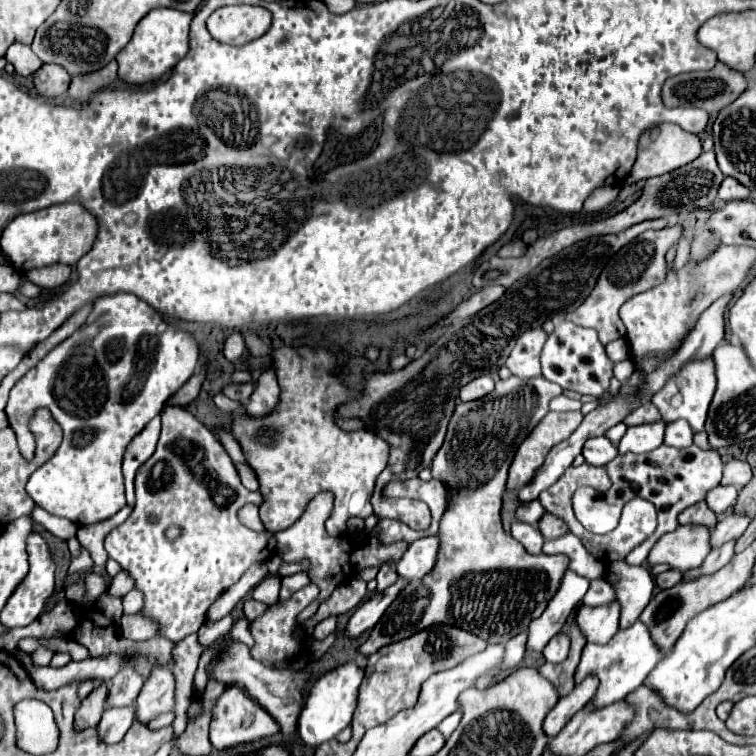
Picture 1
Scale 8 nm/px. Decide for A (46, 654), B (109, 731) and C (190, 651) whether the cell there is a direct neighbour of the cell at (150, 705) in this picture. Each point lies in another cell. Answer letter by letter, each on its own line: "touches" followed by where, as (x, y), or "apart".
A: apart
B: touches (135, 711)
C: touches (174, 686)

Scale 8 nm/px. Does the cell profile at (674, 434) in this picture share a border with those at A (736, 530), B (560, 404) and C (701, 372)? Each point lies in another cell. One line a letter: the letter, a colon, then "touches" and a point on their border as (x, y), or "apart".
A: apart
B: apart
C: touches (683, 420)

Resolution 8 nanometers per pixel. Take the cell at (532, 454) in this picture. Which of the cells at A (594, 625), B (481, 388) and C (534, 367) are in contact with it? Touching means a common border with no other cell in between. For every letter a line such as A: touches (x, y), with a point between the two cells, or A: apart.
A: apart
B: apart
C: apart

